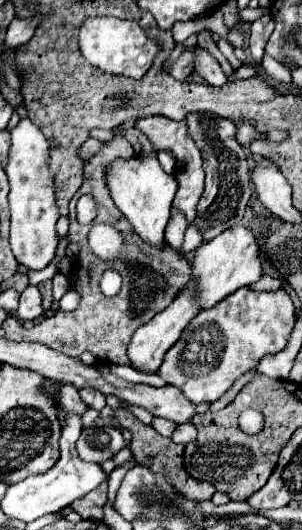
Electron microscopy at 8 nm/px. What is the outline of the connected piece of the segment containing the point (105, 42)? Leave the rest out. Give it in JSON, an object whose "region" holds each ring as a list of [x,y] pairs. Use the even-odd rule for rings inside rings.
{"region":[[[89,16],[87,20],[83,20],[81,26],[85,30],[79,28],[79,48],[83,50],[87,62],[103,72],[141,78],[153,64],[155,54],[159,52],[159,44],[155,40],[149,40],[141,32],[141,26],[133,20],[121,20],[115,16]]]}

